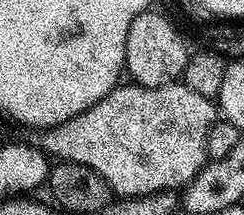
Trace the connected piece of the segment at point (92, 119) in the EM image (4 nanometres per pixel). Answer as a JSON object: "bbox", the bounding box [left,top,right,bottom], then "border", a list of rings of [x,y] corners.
{"bbox":[40,81,220,198],"border":[[[181,81],[170,82],[166,86],[129,85],[119,84],[115,86],[112,92],[108,92],[108,96],[104,96],[96,104],[89,106],[84,112],[73,114],[68,120],[53,123],[49,128],[43,129],[46,131],[42,134],[42,142],[40,141],[41,149],[45,150],[51,159],[58,162],[75,162],[76,164],[84,164],[88,168],[92,168],[110,185],[110,189],[115,195],[123,198],[139,198],[140,196],[148,196],[149,194],[164,192],[165,190],[181,191],[190,185],[190,182],[201,172],[202,167],[208,161],[206,157],[208,136],[210,135],[211,128],[214,127],[214,123],[219,121],[220,111],[211,99],[200,96],[200,92],[192,92],[192,88],[183,86]]]}

